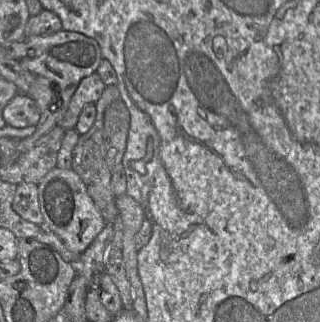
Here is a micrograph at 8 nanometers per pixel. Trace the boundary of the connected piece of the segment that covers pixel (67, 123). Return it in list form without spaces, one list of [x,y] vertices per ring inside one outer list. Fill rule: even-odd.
[[[96,72],[83,78],[70,100],[66,113],[58,122],[57,126],[65,130],[75,129],[84,106],[95,104],[102,96],[105,88],[106,85]]]

